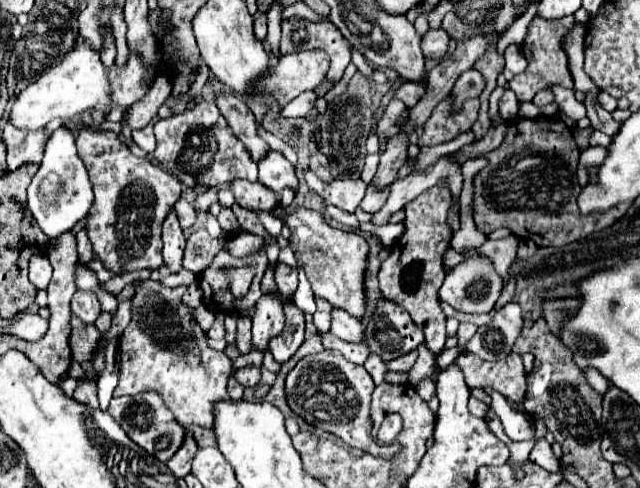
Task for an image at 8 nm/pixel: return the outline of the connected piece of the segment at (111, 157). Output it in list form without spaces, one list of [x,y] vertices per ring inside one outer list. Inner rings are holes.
[[[83,129],[77,137],[77,149],[79,157],[85,161],[95,193],[93,207],[89,209],[89,221],[85,225],[95,257],[113,273],[159,267],[163,263],[161,223],[181,195],[181,183],[177,177],[147,159],[135,157],[111,129]]]

